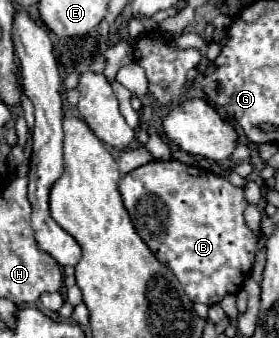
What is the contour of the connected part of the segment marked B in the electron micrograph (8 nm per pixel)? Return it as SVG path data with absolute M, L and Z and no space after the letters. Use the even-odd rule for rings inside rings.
M150 161L118 181L118 191L122 195L124 207L134 223L136 233L154 253L154 257L164 263L180 281L186 295L194 303L216 305L226 295L238 293L244 281L250 277L250 269L258 255L258 239L244 221L244 207L248 205L242 187L234 187L228 179L214 175L212 171L184 165L180 161Z

